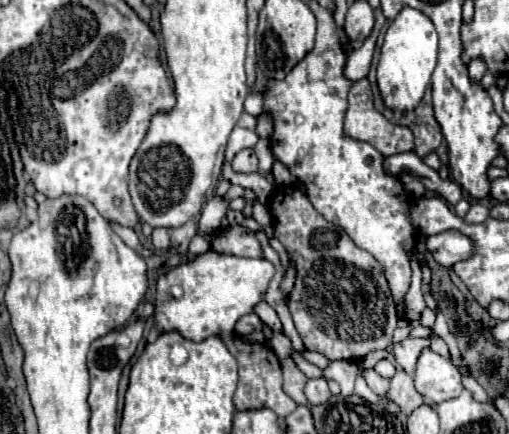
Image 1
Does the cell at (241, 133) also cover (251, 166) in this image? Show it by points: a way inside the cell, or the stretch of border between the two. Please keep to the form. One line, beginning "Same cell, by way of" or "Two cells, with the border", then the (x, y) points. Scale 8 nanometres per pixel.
Two cells, with the border (230, 161), (235, 157), (235, 154), (238, 154), (239, 152), (241, 152), (241, 150), (253, 150)

